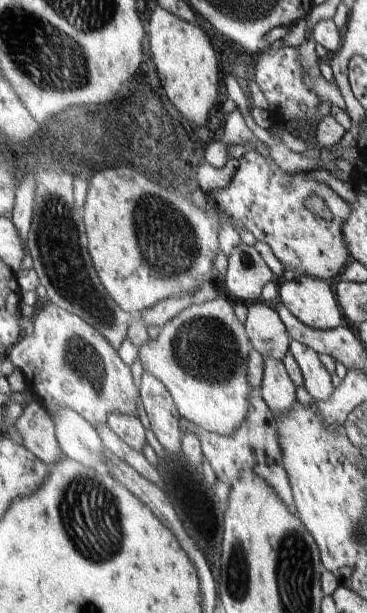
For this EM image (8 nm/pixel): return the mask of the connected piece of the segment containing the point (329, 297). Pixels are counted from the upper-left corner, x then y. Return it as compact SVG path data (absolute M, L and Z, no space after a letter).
M295 275L292 280L280 285L280 300L296 315L303 323L320 330L334 330L345 325L344 311L336 293L333 293L327 280L310 275Z

